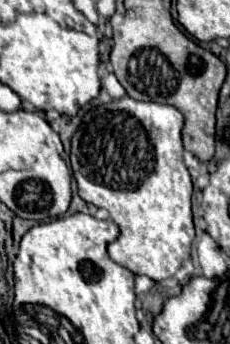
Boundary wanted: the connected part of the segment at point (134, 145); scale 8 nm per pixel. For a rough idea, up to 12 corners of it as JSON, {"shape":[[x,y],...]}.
{"shape":[[125,96],[71,138],[109,258],[155,282],[191,256],[177,108]]}

